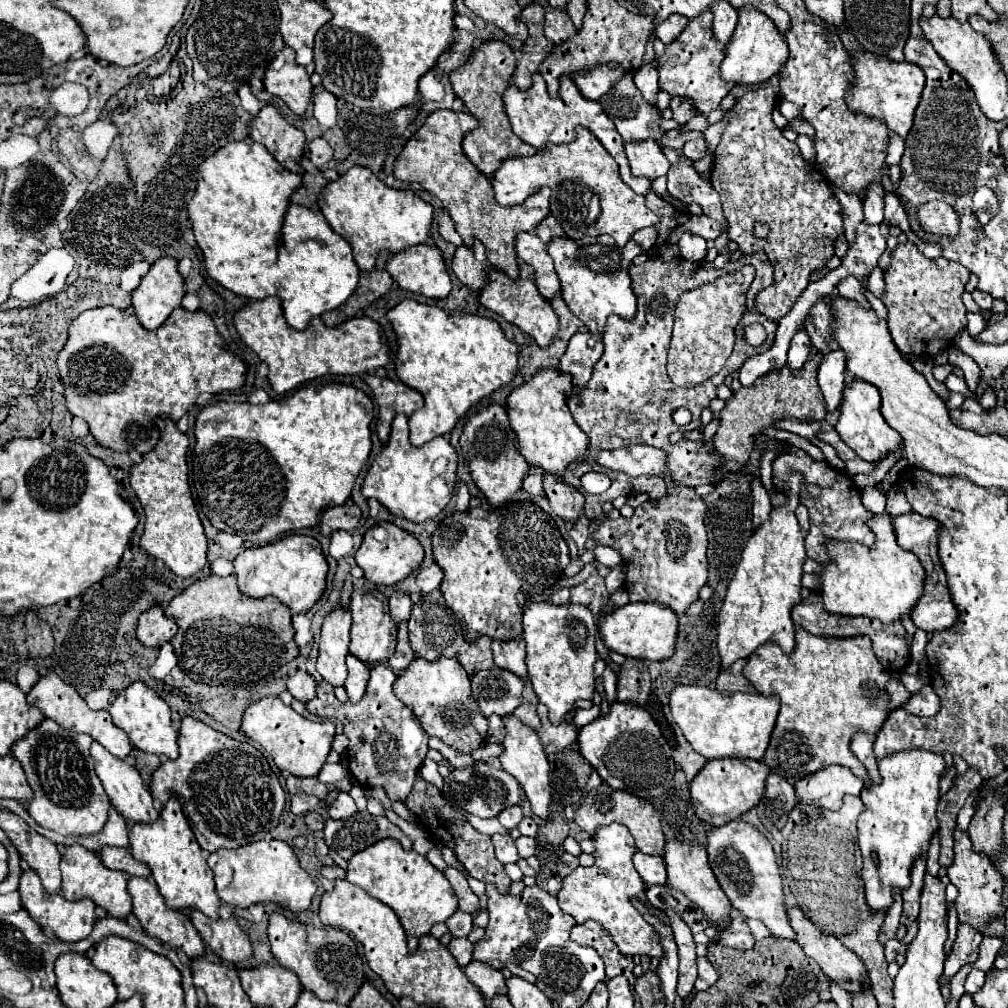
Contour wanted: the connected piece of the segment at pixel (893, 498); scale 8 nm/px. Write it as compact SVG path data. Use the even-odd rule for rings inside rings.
M890 489L888 503L886 503L886 513L892 515L892 517L898 517L898 515L908 513L908 511L912 511L912 507L906 501L906 497L902 495L902 491L900 489Z

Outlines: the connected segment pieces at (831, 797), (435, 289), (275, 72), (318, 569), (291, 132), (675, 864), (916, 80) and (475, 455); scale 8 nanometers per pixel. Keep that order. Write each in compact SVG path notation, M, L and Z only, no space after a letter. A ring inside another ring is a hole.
M830 765L806 779L800 779L796 785L796 797L802 803L812 803L820 809L840 809L846 793L860 795L862 789L862 779L852 775L846 767Z
M422 243L392 255L384 267L406 291L432 299L448 297L452 283L438 247Z
M290 47L274 55L262 83L266 91L280 97L296 115L304 115L310 103L312 83L306 69L294 61L294 51Z
M306 535L282 537L270 545L246 549L232 561L232 565L242 593L248 597L272 595L280 599L292 613L306 613L320 599L326 587L326 557L320 543Z
M272 105L262 107L262 111L250 119L250 139L262 143L278 163L298 159L306 143L304 133L286 123Z
M680 839L666 841L664 861L666 861L666 869L668 869L668 887L680 889L692 903L696 903L700 909L704 909L706 917L712 923L718 923L720 919L726 919L730 915L732 905L726 899L724 891L718 887L718 881L714 879L714 873L712 873L710 865L708 865L704 845L686 843L686 841L680 841Z
M862 49L850 53L850 65L854 71L854 81L846 95L848 107L856 113L864 113L868 117L884 121L890 131L898 133L900 137L906 137L914 121L914 109L924 89L924 71L914 63L896 63Z
M492 403L488 407L472 413L460 435L460 447L462 447L464 459L470 465L474 483L486 495L490 505L506 503L522 487L522 479L528 473L528 463L526 463L526 459L522 459L520 451L518 451L518 437L510 429L508 415L502 405Z

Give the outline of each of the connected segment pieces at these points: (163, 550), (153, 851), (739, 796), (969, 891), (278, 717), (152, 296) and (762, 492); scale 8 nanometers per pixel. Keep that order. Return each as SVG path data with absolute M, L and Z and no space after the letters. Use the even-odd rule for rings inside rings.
M158 419L158 429L158 445L150 453L142 455L142 461L130 469L130 485L146 515L140 547L148 555L162 559L174 575L190 577L206 565L206 535L188 485L188 437L180 433L176 423L170 419Z
M170 797L166 807L160 813L160 819L152 825L134 823L130 827L130 851L134 859L142 861L150 867L152 877L166 901L166 905L174 911L184 909L198 909L210 919L218 919L218 907L220 899L214 891L214 879L212 871L206 865L204 851L200 849L190 823L186 815L182 813L182 807L176 797Z
M716 759L708 761L704 769L694 777L690 783L692 793L692 805L696 809L698 819L702 819L708 825L724 825L748 809L756 807L764 795L766 787L766 775L770 775L770 767L764 765L764 761L752 761L752 759Z
M958 827L954 829L954 861L948 867L948 879L958 889L958 899L956 899L958 921L976 927L982 935L1004 937L1004 919L1000 919L1004 915L1004 909L1000 905L1002 875L992 867L986 855L974 851L968 833ZM990 917L996 917L996 919L988 921Z
M264 697L244 711L240 729L270 753L278 769L290 771L296 777L316 777L326 763L336 727L332 721L312 721L298 715L290 705L284 705L280 697Z
M162 257L152 263L140 285L132 291L132 309L140 325L158 329L168 319L172 309L184 297L184 279L178 273L176 259Z
M756 477L754 479L754 483L752 483L752 513L754 513L754 525L760 525L760 523L764 523L766 519L768 519L768 515L770 515L770 507L772 507L772 503L770 503L770 495L768 495L768 491L764 489L764 485L762 485L762 481Z

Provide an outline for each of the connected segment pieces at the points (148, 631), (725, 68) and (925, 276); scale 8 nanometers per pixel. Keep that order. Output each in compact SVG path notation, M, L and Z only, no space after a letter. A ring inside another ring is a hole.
M154 605L148 611L144 611L138 619L136 627L136 639L142 641L146 647L160 647L168 643L176 633L174 619L164 615L164 609Z
M750 5L738 9L738 23L730 43L726 45L726 57L720 65L722 77L726 81L746 83L746 85L766 83L772 75L780 71L786 59L788 59L788 45L784 41L784 35L772 23L772 19Z
M898 243L898 247L890 253L890 267L884 271L884 285L886 291L882 301L888 309L888 329L892 333L892 341L898 351L910 359L934 359L942 349L948 349L954 341L958 331L966 329L966 307L962 305L964 285L968 281L968 269L956 261L948 261L944 257L926 259L912 243Z

